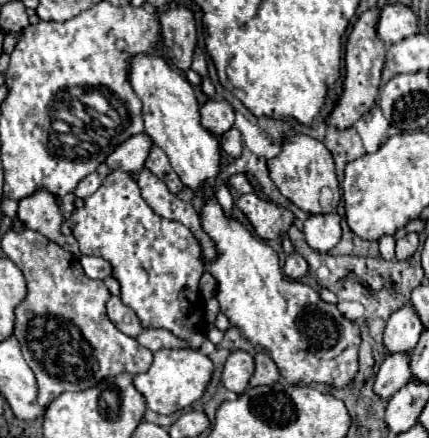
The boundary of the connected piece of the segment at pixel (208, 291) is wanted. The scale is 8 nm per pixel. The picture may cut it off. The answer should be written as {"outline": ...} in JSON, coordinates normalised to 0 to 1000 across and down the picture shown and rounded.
{"outline":[[[478,621],[478,626],[469,630],[469,644],[464,644],[464,662],[469,662],[469,671],[473,671],[478,685],[497,680],[501,653],[506,653],[506,644],[497,644],[497,630],[492,630],[487,621]]]}

